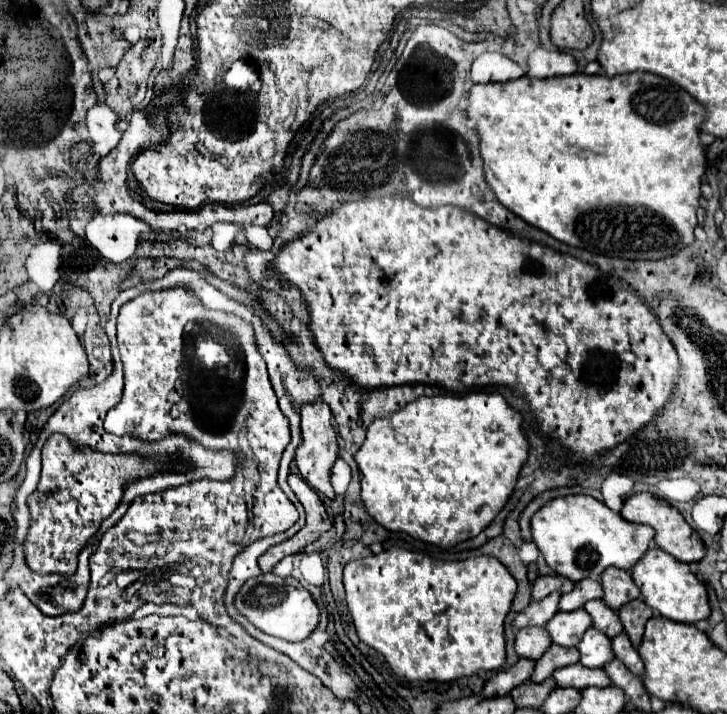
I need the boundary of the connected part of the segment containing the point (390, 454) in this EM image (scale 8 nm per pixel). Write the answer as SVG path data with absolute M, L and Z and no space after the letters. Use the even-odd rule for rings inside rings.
M470 392L468 396L464 398L458 398L458 396L432 396L432 398L426 398L426 396L420 396L418 400L406 404L402 410L386 416L386 418L378 418L374 420L374 424L370 424L368 432L366 432L366 440L362 444L362 448L354 454L354 460L360 468L360 474L362 474L362 502L366 506L366 512L386 530L392 530L392 532L404 532L408 536L412 536L414 540L420 540L420 542L426 542L426 544L434 544L434 546L440 546L440 548L450 548L462 540L468 540L472 536L478 536L492 520L494 516L504 508L504 504L508 502L512 490L514 490L514 484L518 480L518 472L522 468L522 464L526 462L528 458L528 442L524 438L524 432L522 432L522 416L512 410L506 400L496 394L496 392Z

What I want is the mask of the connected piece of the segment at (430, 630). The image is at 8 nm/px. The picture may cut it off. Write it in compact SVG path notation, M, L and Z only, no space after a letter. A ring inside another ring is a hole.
M394 546L382 554L350 560L344 568L344 588L358 638L380 652L392 672L400 678L452 682L498 670L504 664L504 618L516 594L516 580L494 556L450 562Z

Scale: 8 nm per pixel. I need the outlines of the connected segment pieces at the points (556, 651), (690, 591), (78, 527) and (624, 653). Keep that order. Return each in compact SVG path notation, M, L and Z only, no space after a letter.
M552 644L544 652L544 656L540 660L536 660L534 674L530 676L530 680L532 682L542 682L548 676L552 676L554 670L570 666L570 664L576 664L576 662L578 662L578 650L576 648L562 648L562 646Z
M650 546L646 554L632 566L634 584L640 588L642 600L660 616L680 624L696 624L710 616L706 586L690 572L688 564L674 560L674 556L662 552L658 546Z
M62 434L50 436L50 440L42 448L42 478L40 478L38 490L28 500L32 518L30 518L30 530L24 542L26 564L38 574L50 574L50 572L74 574L76 564L78 564L78 552L98 532L100 522L114 512L114 508L118 506L118 500L122 498L124 484L140 476L150 476L154 470L166 468L166 466L182 470L182 466L178 464L162 464L162 462L144 460L138 456L106 456L106 454L92 452L92 450L70 448L70 442L66 440L66 436Z
M622 632L622 634L618 634L616 638L612 638L610 642L612 642L612 652L614 652L614 656L616 656L620 662L624 662L624 666L626 666L632 674L642 676L642 674L644 674L644 664L642 664L642 660L640 660L636 648L630 644L628 636Z

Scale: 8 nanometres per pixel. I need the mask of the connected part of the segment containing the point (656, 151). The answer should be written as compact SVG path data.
M632 72L632 74L618 74L614 78L602 74L570 74L558 78L544 78L534 80L528 76L508 80L508 82L492 82L492 84L474 84L468 96L468 118L476 118L476 130L480 136L480 156L484 162L484 176L488 186L492 188L494 196L502 206L512 210L524 222L534 228L540 228L554 236L560 242L566 242L576 248L590 250L594 254L610 256L610 258L624 258L624 260L660 260L668 254L676 254L688 244L694 242L694 226L698 224L698 198L700 198L700 178L706 168L706 152L700 144L700 122L704 118L704 108L694 102L694 98L684 92L680 86L668 82L666 78L658 78L656 74L648 72Z

